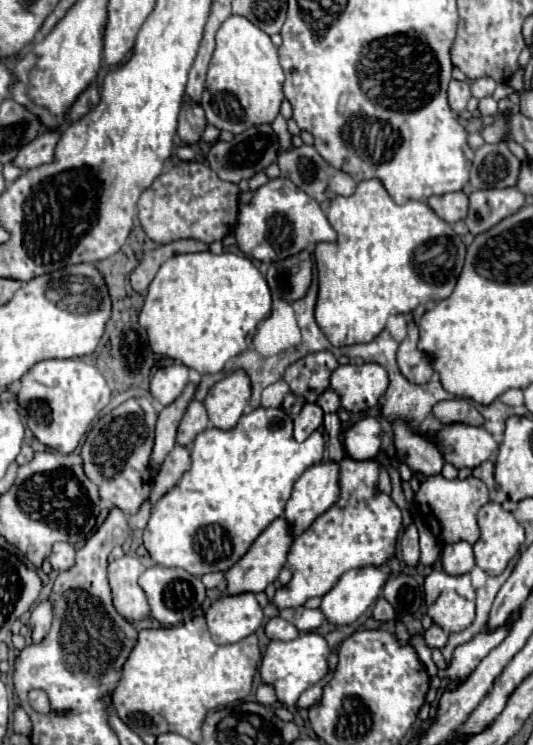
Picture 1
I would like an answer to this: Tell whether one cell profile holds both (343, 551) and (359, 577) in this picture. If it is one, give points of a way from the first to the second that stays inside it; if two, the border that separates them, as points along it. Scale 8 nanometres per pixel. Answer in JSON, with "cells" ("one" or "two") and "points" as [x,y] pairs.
{"cells":"two","points":[[322,597],[327,592],[330,592],[331,588],[335,587],[337,580],[345,572],[351,571],[353,568],[386,567]]}

